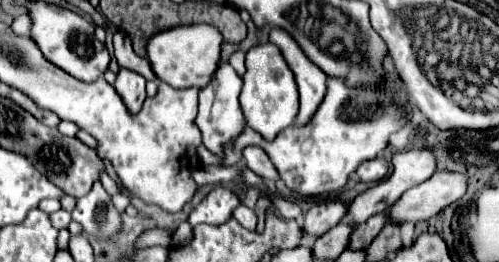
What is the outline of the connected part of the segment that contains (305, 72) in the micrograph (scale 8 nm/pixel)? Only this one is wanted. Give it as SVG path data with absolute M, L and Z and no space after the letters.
M273 27L269 31L269 41L281 49L285 61L295 73L301 97L301 109L295 123L305 125L305 121L309 121L309 117L317 111L317 105L321 105L321 97L325 97L327 75L303 53L303 49L297 45L293 35L289 35L289 31Z

